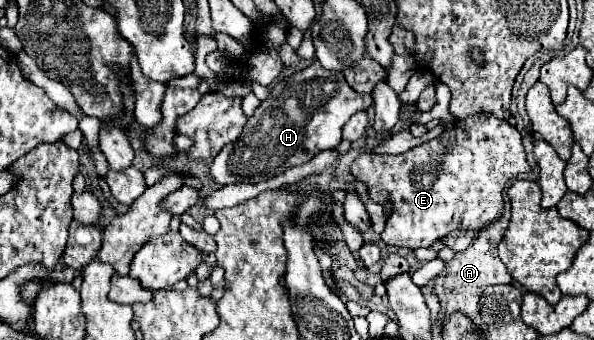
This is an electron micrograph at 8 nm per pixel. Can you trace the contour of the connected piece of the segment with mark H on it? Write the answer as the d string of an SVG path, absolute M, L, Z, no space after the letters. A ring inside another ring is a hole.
M314 61L302 71L296 71L276 83L274 95L262 101L258 113L248 119L244 133L236 141L224 145L214 157L210 165L210 179L220 187L230 183L260 183L290 167L308 163L320 151L336 149L342 141L344 123L354 113L368 109L370 105L372 97L356 93L342 73L326 71L318 61ZM288 93L304 93L304 101L296 101L298 105L292 105L286 101Z

